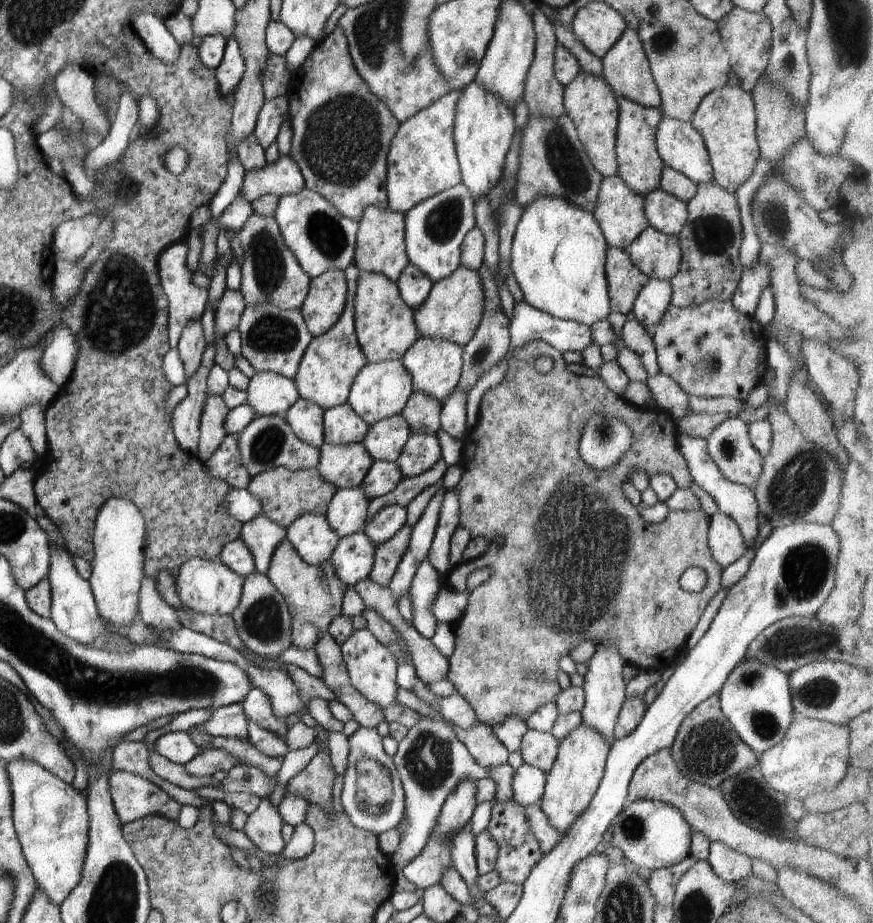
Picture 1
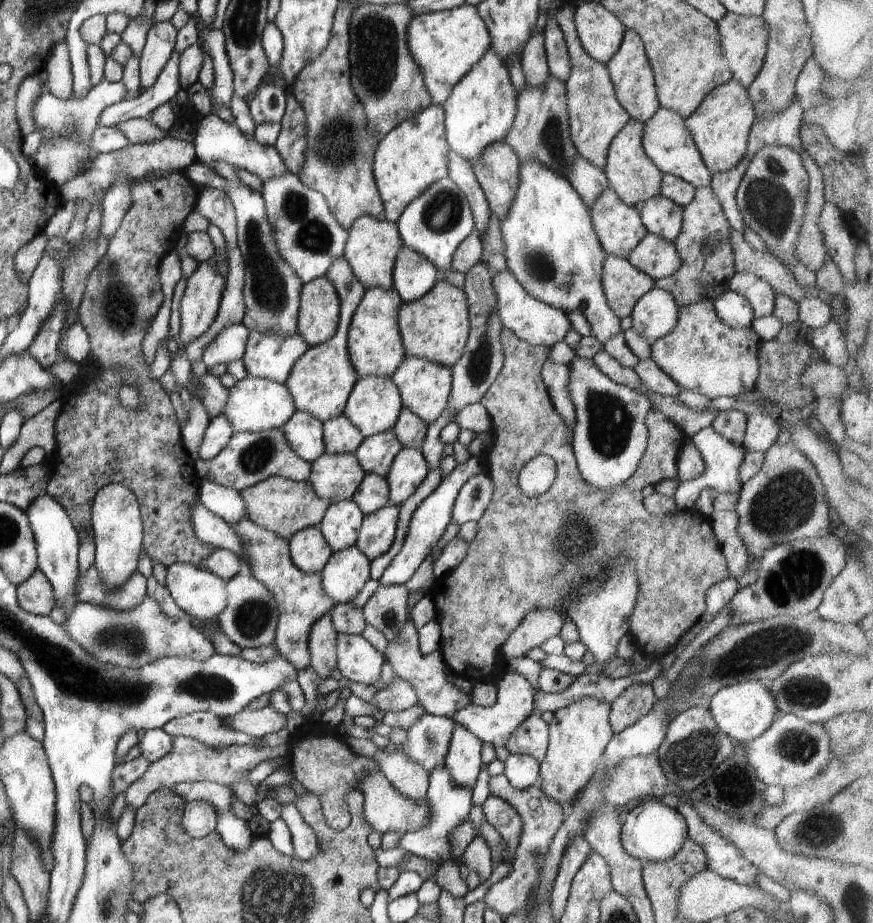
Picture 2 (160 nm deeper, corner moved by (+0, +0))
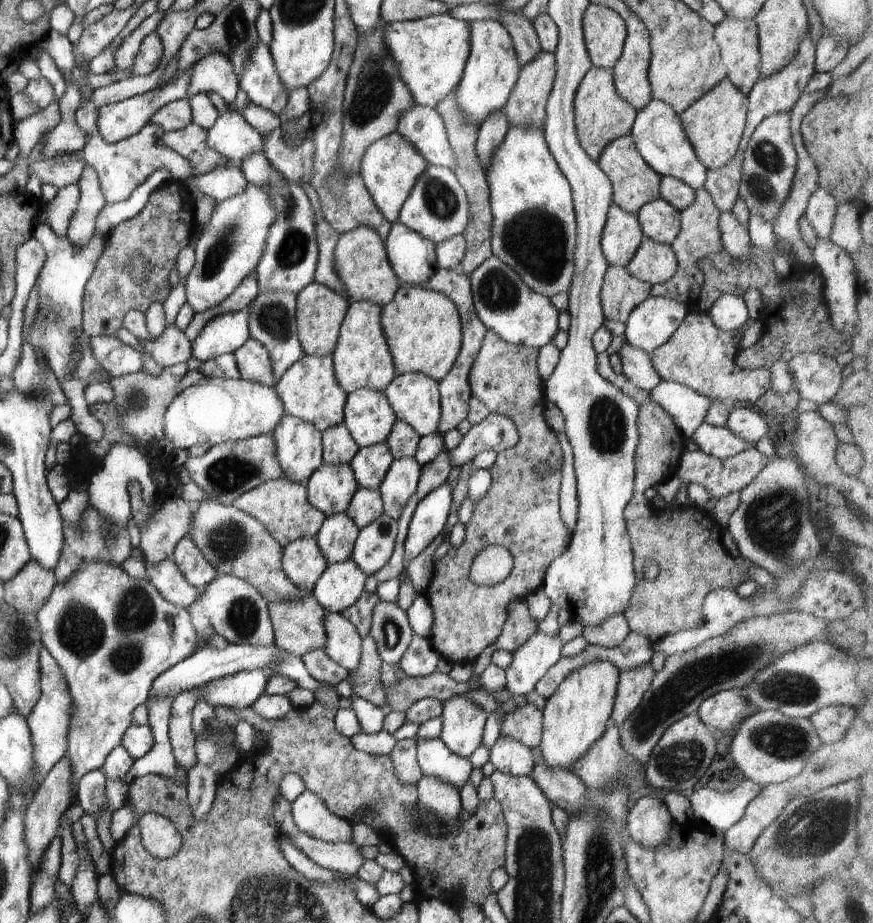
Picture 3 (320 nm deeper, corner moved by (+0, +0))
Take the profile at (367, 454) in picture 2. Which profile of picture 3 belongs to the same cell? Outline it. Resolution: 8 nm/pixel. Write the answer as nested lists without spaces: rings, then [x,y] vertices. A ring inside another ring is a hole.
[[[386,443],[361,448],[350,461],[359,488],[377,489],[384,480],[394,458]]]

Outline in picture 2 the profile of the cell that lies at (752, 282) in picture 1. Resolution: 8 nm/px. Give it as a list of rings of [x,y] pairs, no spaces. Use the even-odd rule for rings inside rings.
[[[724,292],[712,301],[722,322],[730,328],[750,327],[755,319],[751,304],[741,294]]]

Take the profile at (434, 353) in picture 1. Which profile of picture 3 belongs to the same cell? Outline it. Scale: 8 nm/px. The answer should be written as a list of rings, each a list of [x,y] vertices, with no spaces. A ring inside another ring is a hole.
[[[422,373],[397,374],[383,392],[391,404],[397,420],[409,424],[418,436],[431,435],[438,432],[441,415],[439,383]]]

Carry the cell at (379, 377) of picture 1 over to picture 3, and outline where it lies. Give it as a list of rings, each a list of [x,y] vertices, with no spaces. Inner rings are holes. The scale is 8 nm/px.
[[[358,389],[347,396],[343,425],[359,448],[385,443],[397,418],[383,392]]]

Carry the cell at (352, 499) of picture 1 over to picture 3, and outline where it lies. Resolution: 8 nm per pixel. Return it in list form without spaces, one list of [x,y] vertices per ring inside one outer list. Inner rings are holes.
[[[346,513],[335,514],[324,519],[315,539],[328,565],[351,558],[359,530]]]

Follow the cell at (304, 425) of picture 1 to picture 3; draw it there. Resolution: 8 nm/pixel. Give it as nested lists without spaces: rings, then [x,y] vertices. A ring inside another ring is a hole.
[[[285,414],[274,427],[272,436],[284,479],[306,483],[323,465],[322,433],[313,424]]]

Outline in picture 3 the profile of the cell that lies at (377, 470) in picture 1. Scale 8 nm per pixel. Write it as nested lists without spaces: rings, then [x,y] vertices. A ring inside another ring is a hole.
[[[360,487],[352,497],[346,514],[356,523],[359,529],[372,524],[383,515],[383,502],[377,489],[363,489]]]

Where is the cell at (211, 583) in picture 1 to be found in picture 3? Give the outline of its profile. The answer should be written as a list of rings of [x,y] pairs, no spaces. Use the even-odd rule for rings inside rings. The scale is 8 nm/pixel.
[[[164,559],[151,565],[144,560],[145,573],[150,584],[168,602],[187,609],[203,593],[192,586],[177,569],[171,559]]]

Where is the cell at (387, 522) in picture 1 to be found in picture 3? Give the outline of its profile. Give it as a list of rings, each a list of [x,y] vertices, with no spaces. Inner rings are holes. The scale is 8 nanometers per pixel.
[[[387,514],[359,530],[350,560],[368,576],[378,572],[393,555],[398,523]]]

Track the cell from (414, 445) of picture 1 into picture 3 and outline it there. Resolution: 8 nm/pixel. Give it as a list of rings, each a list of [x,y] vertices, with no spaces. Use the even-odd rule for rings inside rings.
[[[414,457],[394,459],[377,488],[383,502],[383,514],[395,521],[400,518],[404,506],[416,492],[421,466]]]

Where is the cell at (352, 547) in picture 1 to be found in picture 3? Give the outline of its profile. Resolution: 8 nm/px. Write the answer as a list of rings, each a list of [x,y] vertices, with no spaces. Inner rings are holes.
[[[348,559],[327,565],[311,591],[326,611],[341,613],[360,598],[366,578],[354,561]]]

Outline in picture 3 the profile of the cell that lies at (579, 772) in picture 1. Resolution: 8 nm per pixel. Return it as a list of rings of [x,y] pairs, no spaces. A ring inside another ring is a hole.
[[[608,661],[586,663],[572,671],[549,696],[543,708],[540,758],[552,768],[570,769],[605,733],[618,692],[619,670]]]

